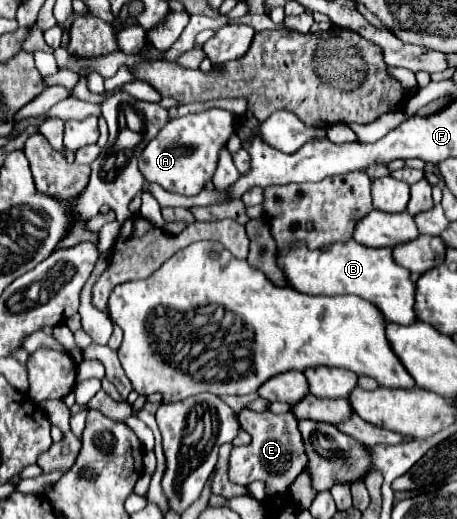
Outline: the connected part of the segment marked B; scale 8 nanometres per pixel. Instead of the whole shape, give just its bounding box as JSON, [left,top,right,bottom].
[277,241,415,325]

